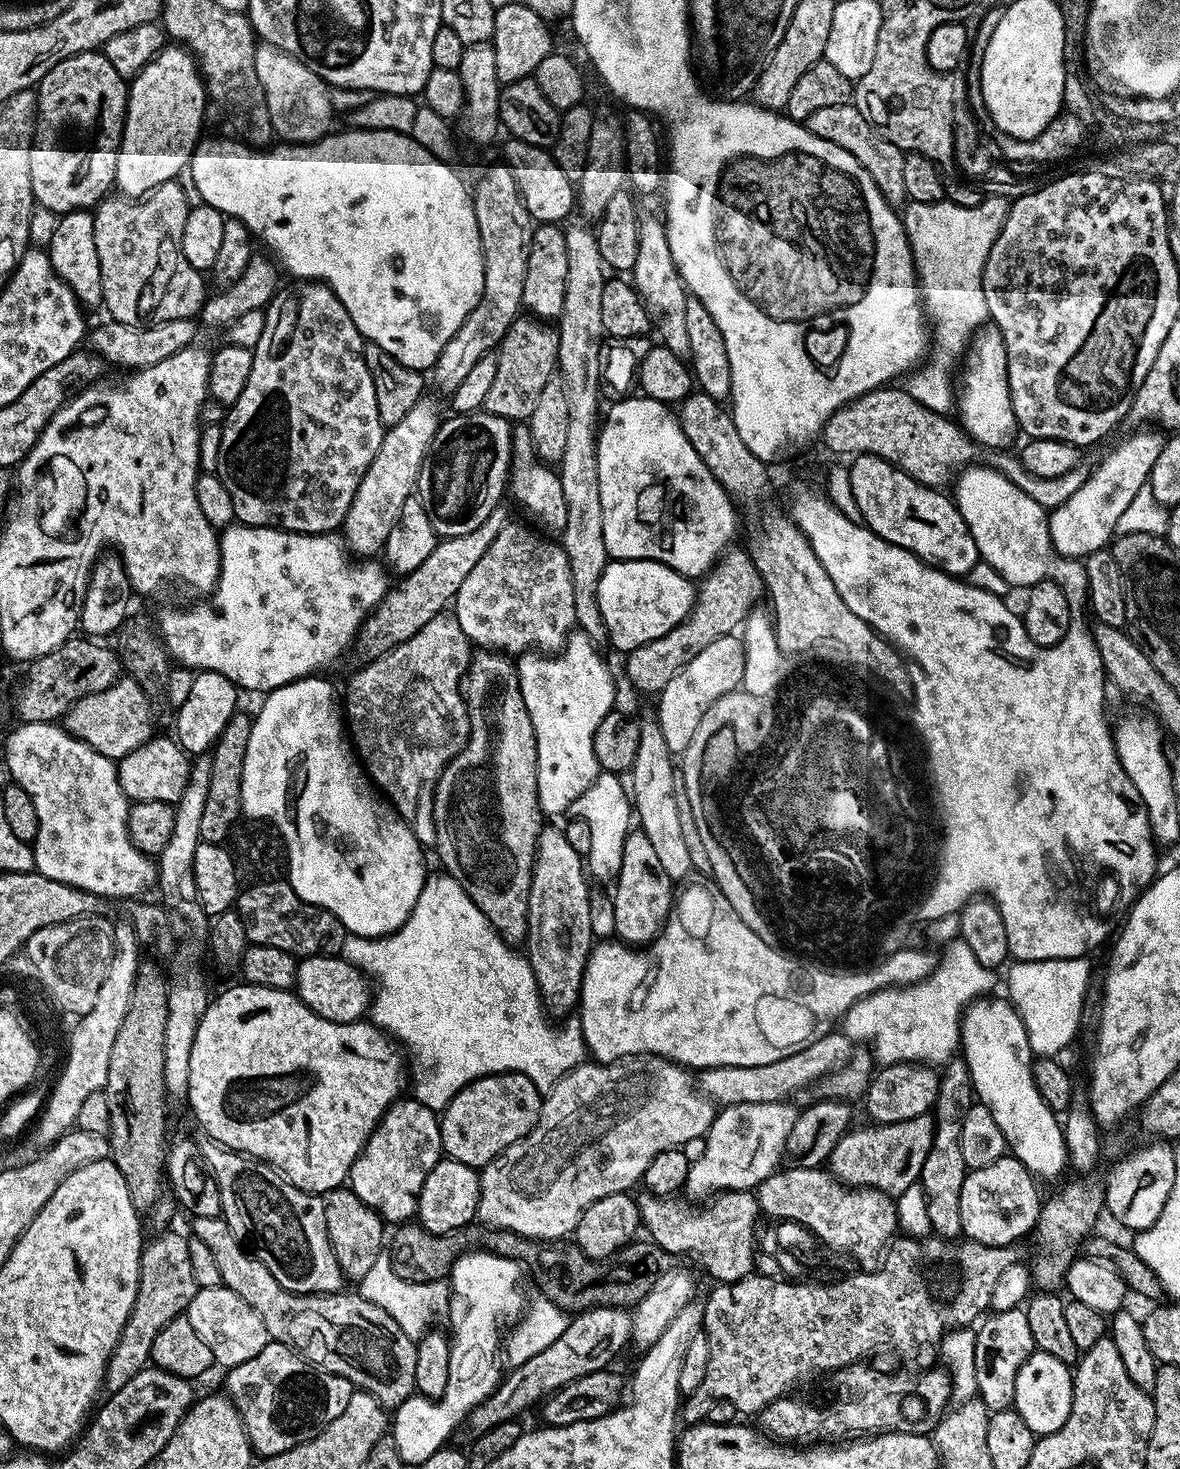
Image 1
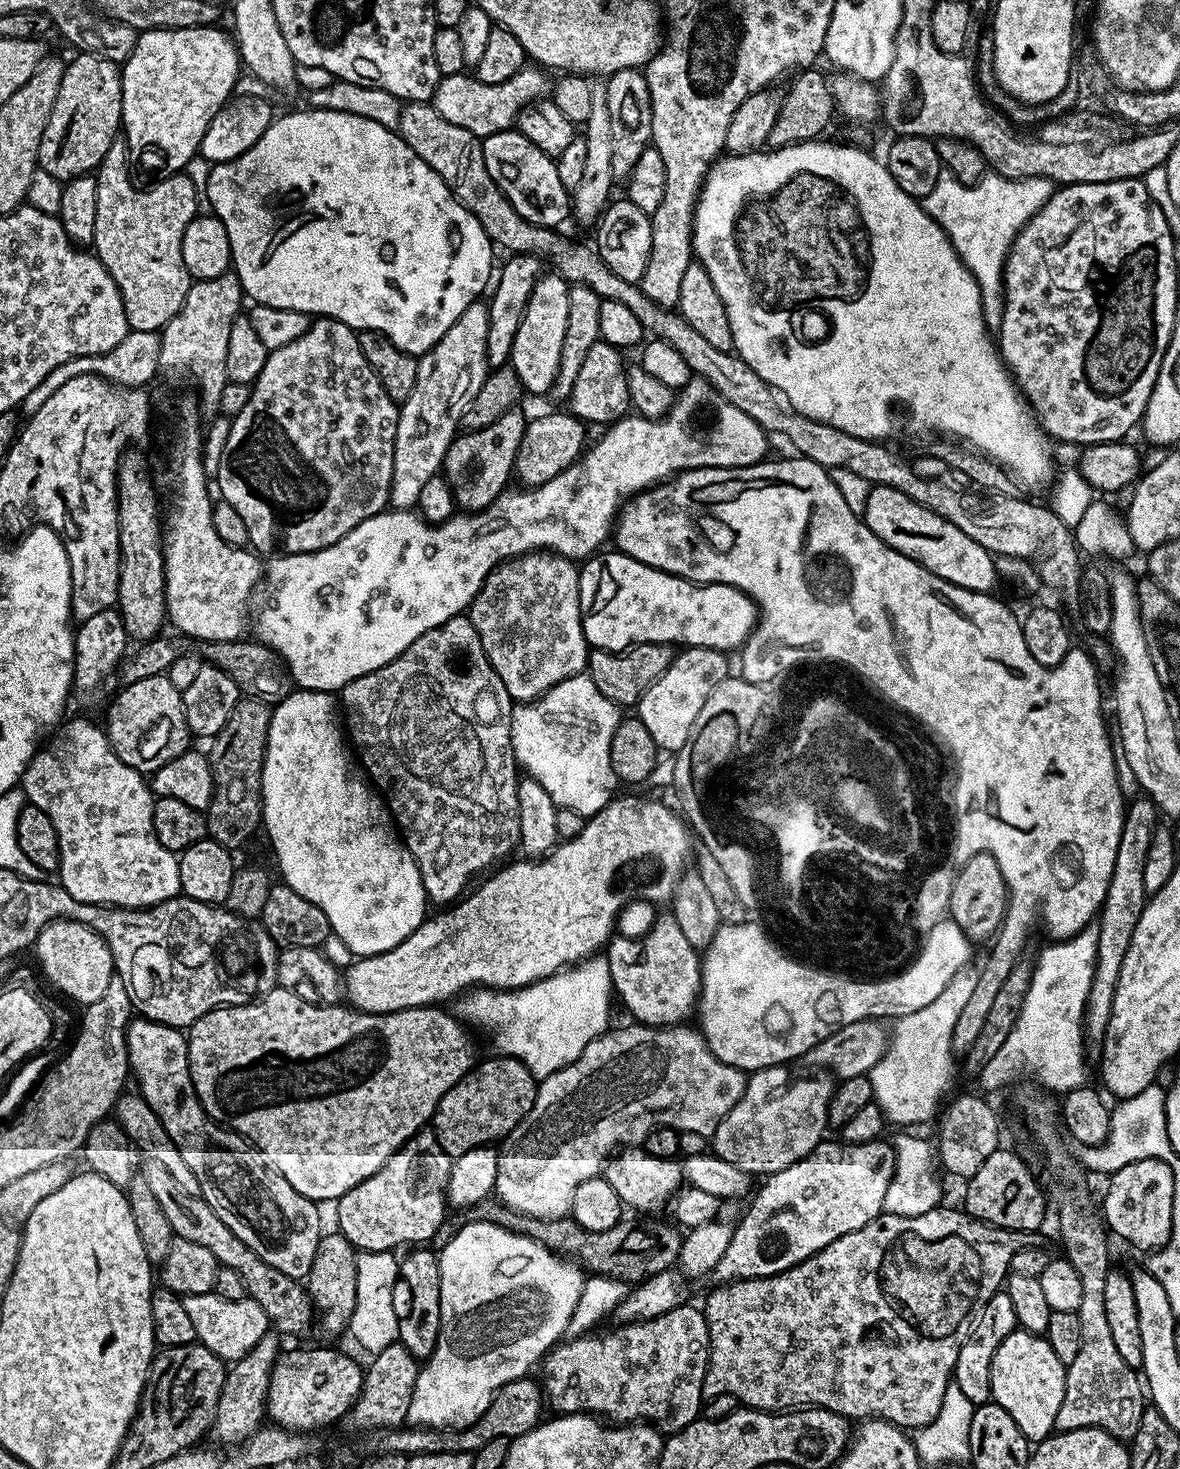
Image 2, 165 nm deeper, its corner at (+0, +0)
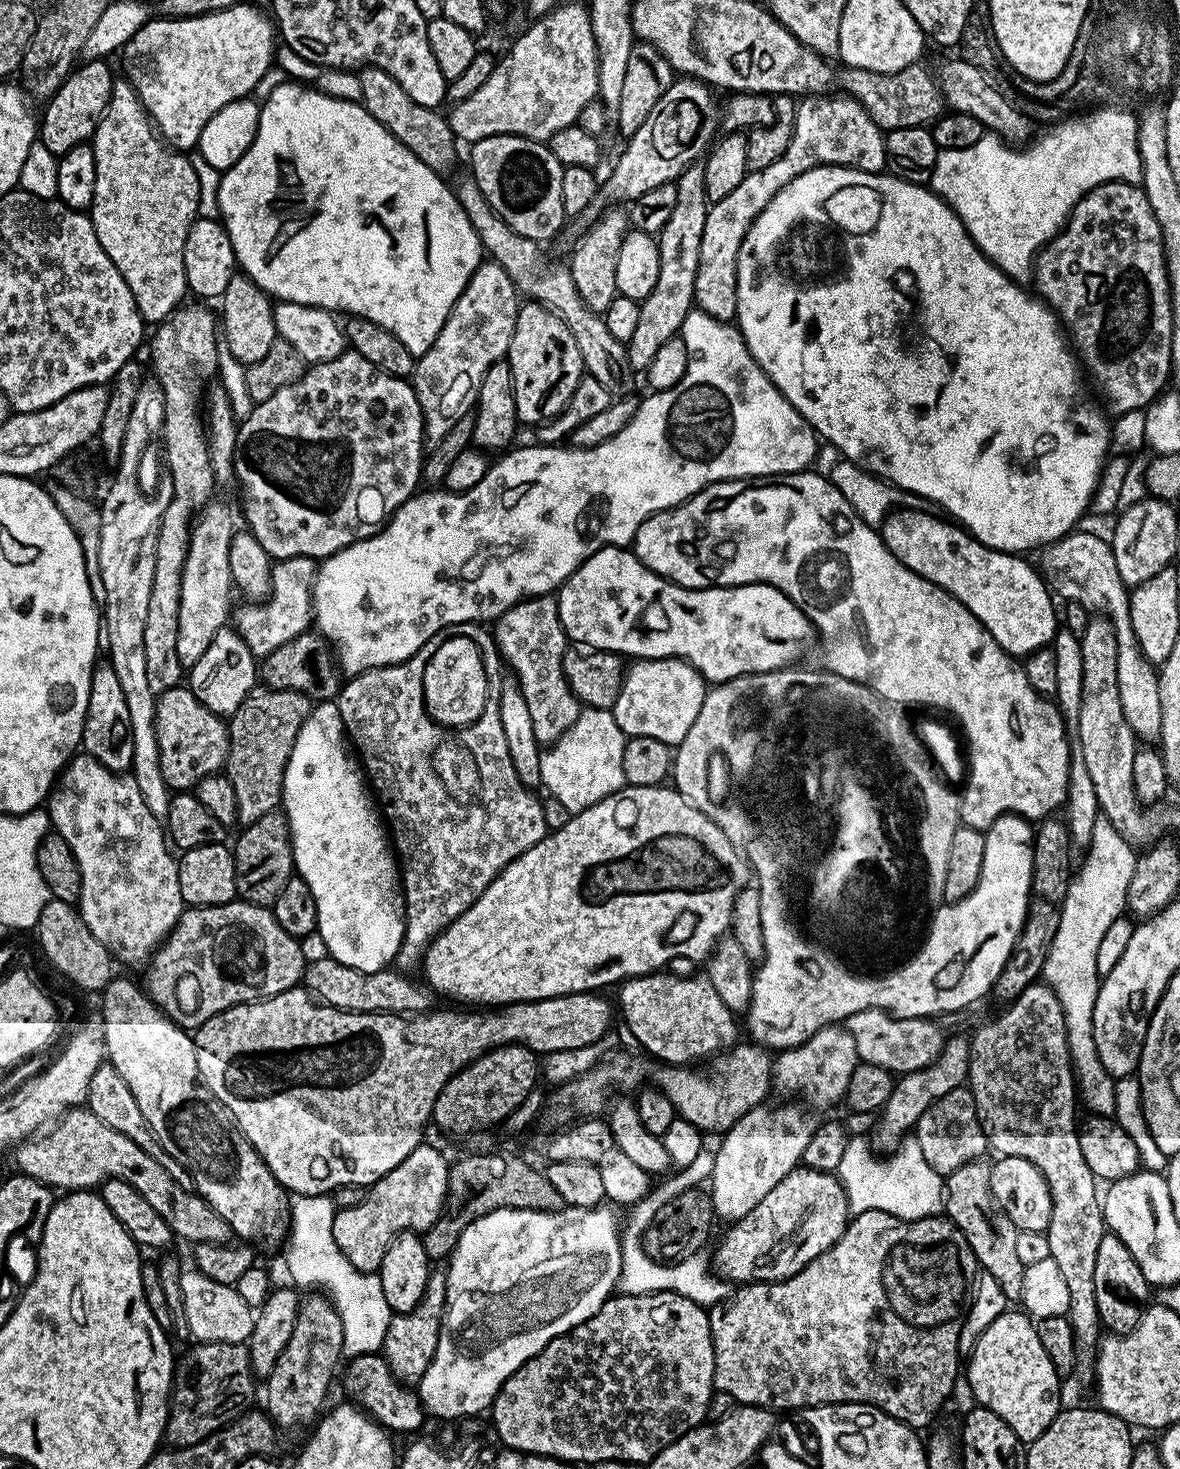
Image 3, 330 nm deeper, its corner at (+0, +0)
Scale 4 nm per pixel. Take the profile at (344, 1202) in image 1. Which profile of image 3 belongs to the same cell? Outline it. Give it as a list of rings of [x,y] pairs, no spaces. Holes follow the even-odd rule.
[[[305,1295],[300,1302],[298,1322],[294,1322],[294,1334],[290,1334],[290,1342],[286,1342],[282,1358],[274,1362],[274,1370],[266,1378],[266,1411],[277,1429],[296,1428],[299,1424],[311,1425],[321,1415],[328,1387],[332,1384],[332,1375],[336,1367],[337,1372],[341,1367],[343,1356],[343,1328],[338,1310],[327,1295]]]

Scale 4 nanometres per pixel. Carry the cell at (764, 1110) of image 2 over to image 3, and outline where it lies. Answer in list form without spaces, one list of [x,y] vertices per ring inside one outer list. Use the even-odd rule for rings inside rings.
[[[828,1024],[797,1048],[783,1049],[775,1057],[772,1083],[777,1093],[804,1092],[805,1098],[812,1104],[832,1104],[835,1100],[843,1101],[844,1091],[850,1082],[850,1074],[854,1074],[854,1066],[859,1063],[860,1055],[847,1027]]]

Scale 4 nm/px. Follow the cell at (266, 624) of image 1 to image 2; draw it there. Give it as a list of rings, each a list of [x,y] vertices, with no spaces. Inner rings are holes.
[[[699,378],[689,380],[688,385],[675,393],[672,406],[668,409],[665,416],[649,418],[639,414],[629,414],[624,419],[616,421],[605,432],[608,433],[593,448],[591,445],[583,453],[582,463],[579,465],[579,468],[581,467],[580,485],[577,488],[577,469],[570,467],[562,470],[562,474],[550,478],[550,482],[546,482],[542,486],[520,490],[524,492],[506,490],[489,508],[483,508],[480,512],[454,514],[449,520],[441,524],[429,524],[423,516],[412,510],[385,510],[379,512],[376,516],[366,518],[366,522],[354,526],[354,530],[350,530],[350,534],[338,538],[336,544],[326,546],[322,550],[273,555],[269,559],[273,560],[269,564],[267,561],[266,564],[266,584],[268,580],[268,592],[272,597],[268,600],[268,608],[262,609],[257,616],[255,613],[255,639],[265,644],[268,648],[273,648],[284,659],[284,665],[288,667],[288,672],[292,675],[292,683],[297,689],[310,692],[339,693],[354,678],[362,678],[382,666],[394,662],[394,658],[402,655],[415,640],[422,638],[422,634],[426,634],[430,630],[442,626],[446,621],[453,620],[454,617],[461,615],[471,605],[472,599],[479,594],[480,589],[483,588],[486,582],[486,578],[497,564],[505,560],[515,560],[517,556],[526,556],[529,552],[537,550],[555,552],[557,556],[564,556],[573,562],[583,561],[585,558],[601,551],[602,545],[600,543],[607,536],[609,539],[613,535],[614,525],[622,505],[629,498],[635,496],[636,493],[644,492],[647,488],[655,488],[657,484],[663,484],[665,480],[673,479],[678,472],[688,472],[692,468],[745,468],[751,464],[760,463],[761,460],[769,455],[769,433],[760,428],[758,422],[754,422],[754,418],[750,418],[750,414],[742,414],[742,410],[738,410],[738,406],[730,406],[730,402],[726,402],[726,398],[722,398],[722,394],[718,394],[718,390],[714,390],[714,386],[710,386],[710,382]]]

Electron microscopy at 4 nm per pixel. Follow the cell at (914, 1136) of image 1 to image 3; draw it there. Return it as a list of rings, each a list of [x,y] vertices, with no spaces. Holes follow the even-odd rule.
[[[798,1166],[754,1210],[750,1210],[720,1240],[710,1264],[717,1276],[736,1286],[785,1280],[818,1254],[830,1250],[848,1228],[847,1194],[831,1172]]]

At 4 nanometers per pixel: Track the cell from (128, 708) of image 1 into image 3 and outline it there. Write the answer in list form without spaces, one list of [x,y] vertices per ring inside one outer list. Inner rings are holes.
[[[177,686],[159,693],[156,702],[156,738],[160,751],[162,778],[166,778],[169,789],[192,790],[201,780],[215,776],[225,767],[228,758],[228,725],[221,717],[216,716],[187,686]]]

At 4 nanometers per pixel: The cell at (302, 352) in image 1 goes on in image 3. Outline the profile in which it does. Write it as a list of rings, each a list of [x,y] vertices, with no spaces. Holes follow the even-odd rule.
[[[346,350],[330,362],[311,365],[293,384],[282,386],[270,399],[257,403],[252,409],[253,412],[245,420],[243,417],[239,421],[236,430],[234,470],[239,487],[244,487],[244,492],[248,495],[244,500],[244,516],[248,519],[247,531],[252,532],[254,538],[258,538],[258,542],[262,542],[262,550],[266,550],[266,554],[272,557],[273,561],[289,560],[295,556],[313,558],[333,556],[335,552],[354,542],[370,538],[375,532],[380,531],[388,517],[408,501],[421,483],[426,455],[426,437],[424,419],[416,401],[416,392],[407,379],[378,370],[378,366],[374,366],[374,362],[366,362],[362,354]]]

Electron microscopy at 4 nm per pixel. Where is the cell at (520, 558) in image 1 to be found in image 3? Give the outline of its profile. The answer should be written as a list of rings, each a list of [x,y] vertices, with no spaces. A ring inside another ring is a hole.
[[[529,596],[517,602],[494,621],[494,639],[503,663],[512,667],[509,668],[511,675],[515,676],[522,695],[526,698],[526,706],[530,709],[530,718],[534,725],[534,738],[538,738],[542,746],[553,745],[570,730],[582,709],[580,701],[572,693],[564,677],[564,654],[569,651],[570,641],[560,621],[556,596]]]

